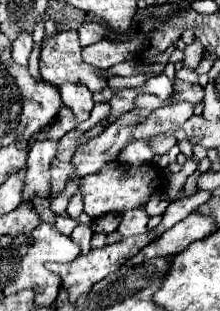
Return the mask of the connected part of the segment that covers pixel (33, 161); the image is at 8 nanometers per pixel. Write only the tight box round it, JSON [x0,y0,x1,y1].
[22,139,60,201]

